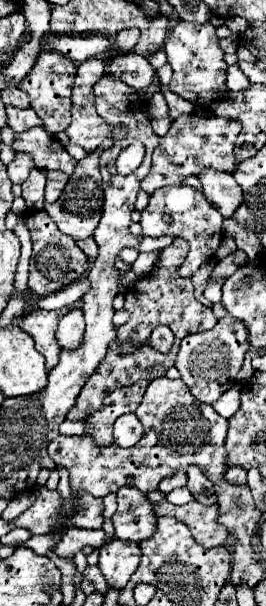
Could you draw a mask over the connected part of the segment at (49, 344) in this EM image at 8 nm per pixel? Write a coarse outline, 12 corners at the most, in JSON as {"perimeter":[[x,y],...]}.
{"perimeter":[[68,311],[28,313],[18,325],[46,357],[50,371],[58,363],[56,325]]}

